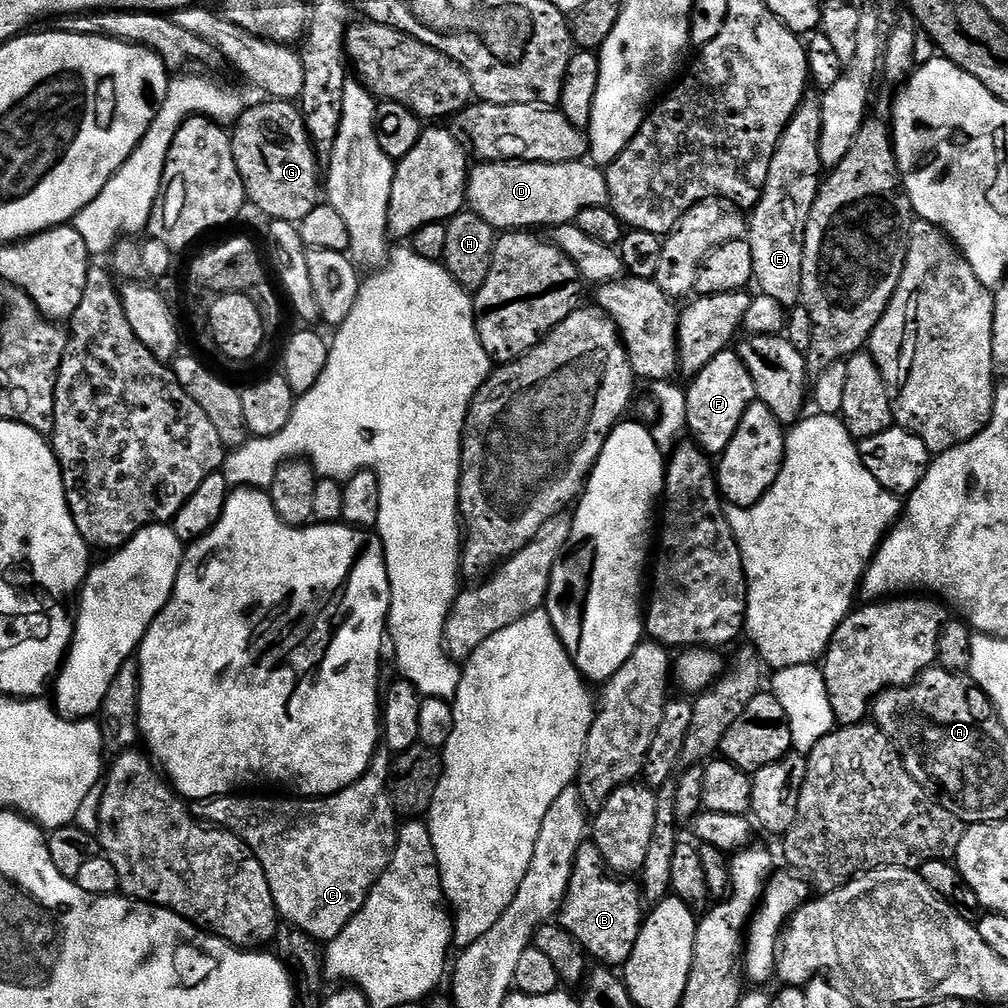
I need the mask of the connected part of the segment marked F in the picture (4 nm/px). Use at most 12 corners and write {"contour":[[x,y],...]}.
{"contour":[[739,351],[691,377],[683,397],[691,439],[709,454],[730,446],[757,403]]}

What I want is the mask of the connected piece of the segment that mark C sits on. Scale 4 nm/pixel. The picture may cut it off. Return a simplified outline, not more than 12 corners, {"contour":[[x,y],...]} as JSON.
{"contour":[[393,753],[332,796],[197,803],[317,942],[396,849]]}

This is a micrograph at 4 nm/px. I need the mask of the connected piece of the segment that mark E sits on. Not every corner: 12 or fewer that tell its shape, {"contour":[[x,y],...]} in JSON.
{"contour":[[822,110],[786,126],[747,242],[759,291],[801,303],[810,210],[822,183]]}

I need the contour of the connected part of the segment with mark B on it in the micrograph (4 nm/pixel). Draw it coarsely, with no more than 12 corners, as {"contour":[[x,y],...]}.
{"contour":[[581,844],[558,922],[604,966],[623,966],[646,901]]}

